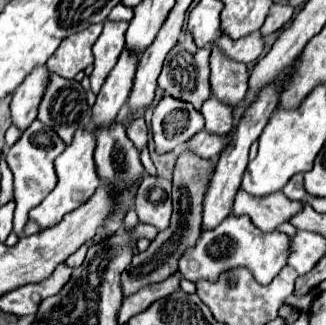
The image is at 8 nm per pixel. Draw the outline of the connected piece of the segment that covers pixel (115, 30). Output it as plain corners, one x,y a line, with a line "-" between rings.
104,21
104,31
94,43
94,69
90,75
90,89
94,93
100,91
104,79
116,65
122,49
124,49
124,33
128,29
126,21

